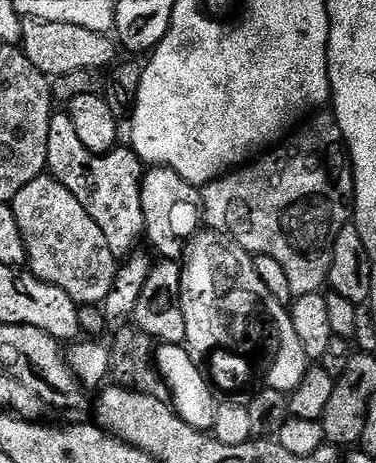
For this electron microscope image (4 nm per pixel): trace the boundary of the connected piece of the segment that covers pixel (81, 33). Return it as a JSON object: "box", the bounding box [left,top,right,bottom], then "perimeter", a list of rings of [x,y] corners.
{"box":[21,17,118,76],"perimeter":[[[35,17],[22,19],[21,47],[37,70],[44,76],[69,76],[81,70],[97,70],[110,67],[117,59],[118,47],[106,33],[86,30],[72,23],[57,23],[39,20]]]}

